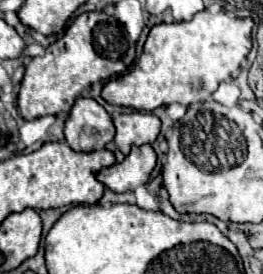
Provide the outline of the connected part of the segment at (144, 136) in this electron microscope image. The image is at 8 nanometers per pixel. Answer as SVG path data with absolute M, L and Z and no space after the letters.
M147 112L115 114L113 122L117 128L115 144L123 154L129 154L131 146L153 144L161 128L161 120L155 114L147 114Z

